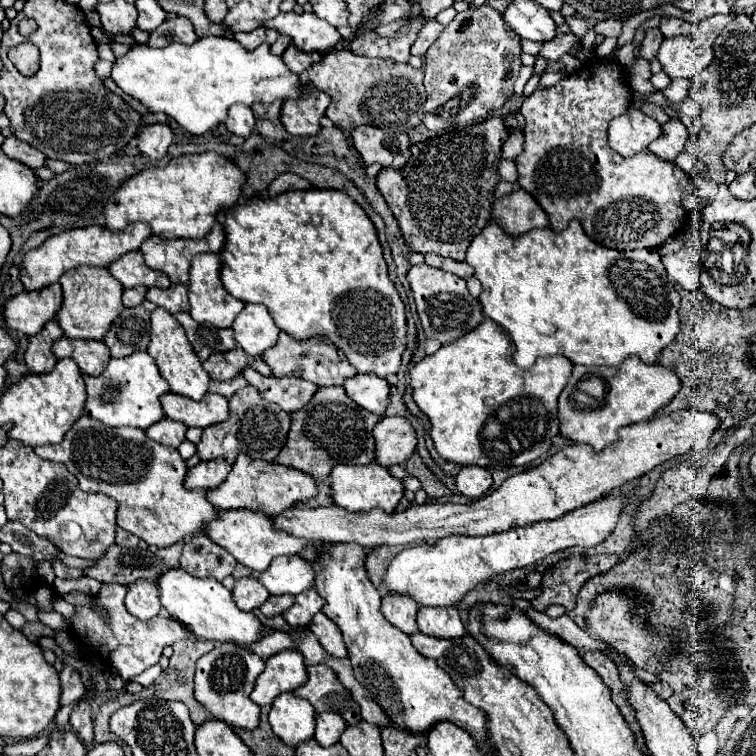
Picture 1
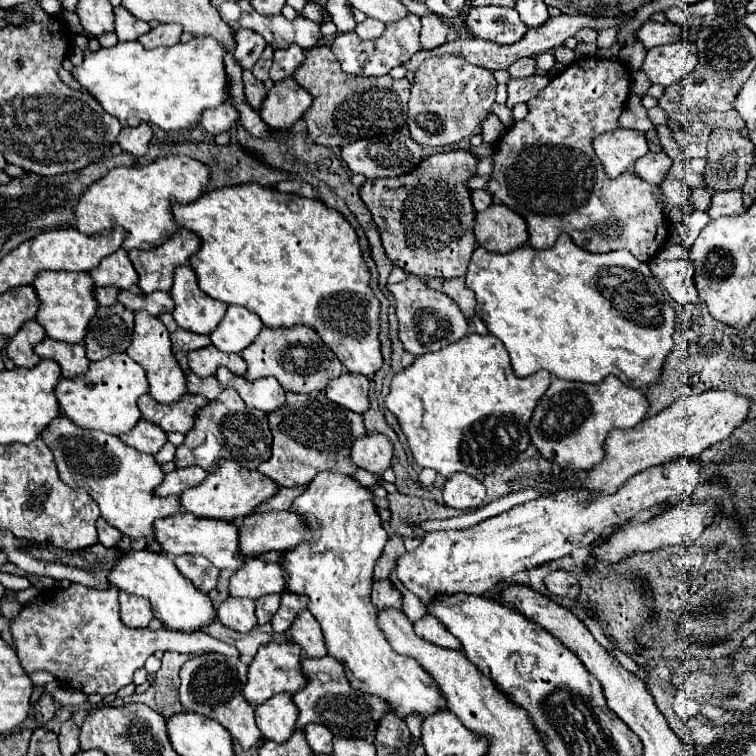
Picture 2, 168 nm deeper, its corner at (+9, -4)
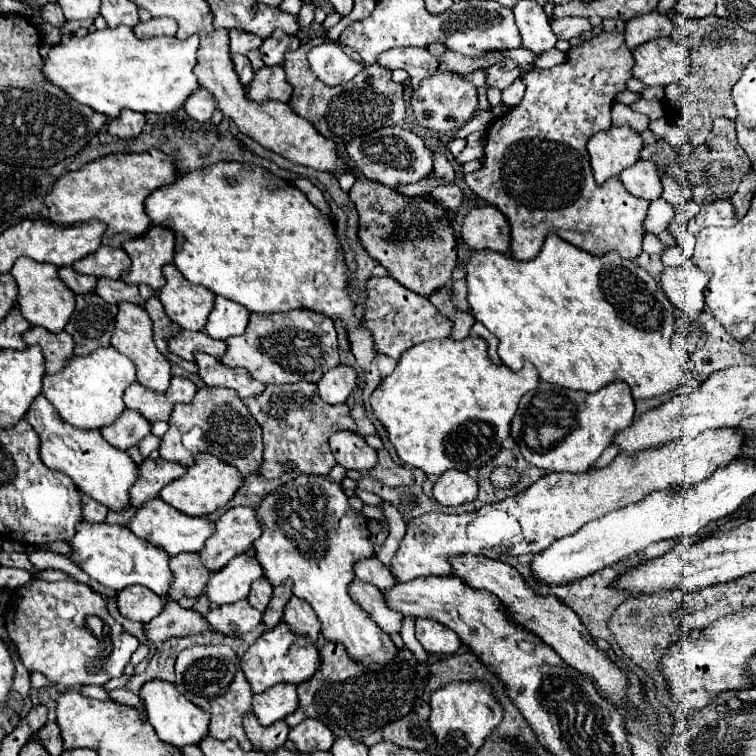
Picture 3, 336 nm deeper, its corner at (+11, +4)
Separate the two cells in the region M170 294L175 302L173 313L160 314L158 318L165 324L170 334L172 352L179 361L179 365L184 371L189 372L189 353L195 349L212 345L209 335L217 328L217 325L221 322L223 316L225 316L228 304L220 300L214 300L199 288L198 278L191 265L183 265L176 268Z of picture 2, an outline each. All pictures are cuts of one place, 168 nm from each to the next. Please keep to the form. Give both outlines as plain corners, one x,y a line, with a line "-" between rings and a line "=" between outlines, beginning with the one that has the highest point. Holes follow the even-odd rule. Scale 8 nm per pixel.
191,265
178,266
174,272
171,297
175,302
173,319
182,330
211,335
228,308
199,288
198,278
=
172,313
160,314
158,318
161,320
161,322
163,322
163,324
165,324
165,327
170,334
172,352
179,361
179,365
184,371
189,372
189,353
195,349
212,345
211,338
209,338
209,335
201,335
196,334
196,332
182,330
181,327
175,323

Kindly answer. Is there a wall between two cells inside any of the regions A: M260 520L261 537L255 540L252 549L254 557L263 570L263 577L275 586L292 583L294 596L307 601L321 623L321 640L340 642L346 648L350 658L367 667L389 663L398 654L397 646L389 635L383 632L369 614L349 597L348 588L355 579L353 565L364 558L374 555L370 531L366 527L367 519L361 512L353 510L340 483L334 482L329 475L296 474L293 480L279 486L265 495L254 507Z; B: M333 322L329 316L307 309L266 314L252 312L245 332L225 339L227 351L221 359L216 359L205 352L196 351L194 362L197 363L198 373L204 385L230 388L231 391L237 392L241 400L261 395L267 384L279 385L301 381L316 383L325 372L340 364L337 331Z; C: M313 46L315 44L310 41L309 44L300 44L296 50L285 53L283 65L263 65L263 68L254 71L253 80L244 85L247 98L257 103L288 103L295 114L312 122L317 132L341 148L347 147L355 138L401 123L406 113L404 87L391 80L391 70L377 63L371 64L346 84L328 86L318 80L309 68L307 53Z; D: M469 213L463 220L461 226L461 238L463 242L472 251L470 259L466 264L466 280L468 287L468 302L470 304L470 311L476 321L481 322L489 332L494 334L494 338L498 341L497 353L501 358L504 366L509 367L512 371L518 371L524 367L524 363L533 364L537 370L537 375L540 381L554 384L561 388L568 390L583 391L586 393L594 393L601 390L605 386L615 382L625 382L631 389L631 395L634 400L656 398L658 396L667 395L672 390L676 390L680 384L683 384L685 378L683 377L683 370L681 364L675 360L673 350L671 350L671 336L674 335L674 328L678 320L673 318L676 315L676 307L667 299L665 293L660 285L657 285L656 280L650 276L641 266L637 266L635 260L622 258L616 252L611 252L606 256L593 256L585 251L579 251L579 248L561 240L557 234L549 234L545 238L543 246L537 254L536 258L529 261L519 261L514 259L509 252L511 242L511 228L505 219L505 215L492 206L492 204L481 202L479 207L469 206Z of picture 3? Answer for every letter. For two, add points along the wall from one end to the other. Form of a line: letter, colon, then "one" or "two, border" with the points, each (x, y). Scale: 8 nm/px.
A: one
B: two, border (219, 360), (231, 367), (243, 367), (255, 379), (266, 384)
C: two, border (282, 65), (285, 79), (292, 88), (288, 102)
D: two, border (472, 251), (486, 248), (507, 253)

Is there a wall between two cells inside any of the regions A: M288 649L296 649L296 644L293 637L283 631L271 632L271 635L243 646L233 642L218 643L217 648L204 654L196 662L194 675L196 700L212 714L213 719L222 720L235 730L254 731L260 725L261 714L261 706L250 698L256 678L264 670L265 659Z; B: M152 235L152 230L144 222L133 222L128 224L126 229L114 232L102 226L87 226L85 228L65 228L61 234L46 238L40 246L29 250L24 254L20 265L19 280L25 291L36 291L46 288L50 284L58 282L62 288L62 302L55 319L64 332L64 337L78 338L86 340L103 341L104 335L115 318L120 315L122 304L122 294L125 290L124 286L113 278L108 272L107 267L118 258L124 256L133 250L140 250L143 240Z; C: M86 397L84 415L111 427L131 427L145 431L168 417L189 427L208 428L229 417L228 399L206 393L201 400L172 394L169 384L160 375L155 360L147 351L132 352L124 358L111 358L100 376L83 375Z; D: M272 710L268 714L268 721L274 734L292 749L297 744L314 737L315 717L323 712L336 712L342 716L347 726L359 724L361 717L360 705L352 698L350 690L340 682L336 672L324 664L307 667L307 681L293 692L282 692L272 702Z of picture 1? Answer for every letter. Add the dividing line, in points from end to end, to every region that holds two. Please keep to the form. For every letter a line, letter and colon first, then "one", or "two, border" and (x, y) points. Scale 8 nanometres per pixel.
A: two, border (241, 646), (253, 652), (264, 659)
B: two, border (106, 268), (78, 265), (65, 271), (58, 278), (58, 281)
C: two, border (168, 392), (165, 392), (159, 398), (159, 404), (165, 416)
D: two, border (292, 693), (305, 699), (317, 714)

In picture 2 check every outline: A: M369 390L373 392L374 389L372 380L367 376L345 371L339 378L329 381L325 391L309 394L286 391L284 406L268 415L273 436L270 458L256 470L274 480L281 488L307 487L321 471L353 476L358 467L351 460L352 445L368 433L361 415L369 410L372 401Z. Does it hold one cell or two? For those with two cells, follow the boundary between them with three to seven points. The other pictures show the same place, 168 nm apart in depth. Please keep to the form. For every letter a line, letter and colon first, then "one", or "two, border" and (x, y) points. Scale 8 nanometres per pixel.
A: two, border (324, 391), (330, 399), (360, 415)

